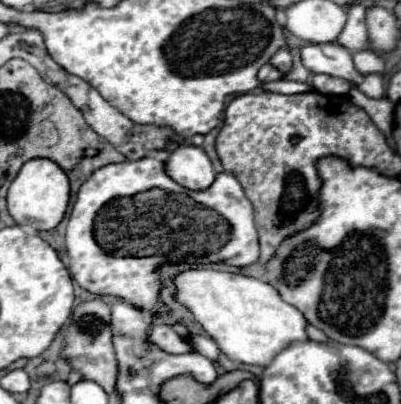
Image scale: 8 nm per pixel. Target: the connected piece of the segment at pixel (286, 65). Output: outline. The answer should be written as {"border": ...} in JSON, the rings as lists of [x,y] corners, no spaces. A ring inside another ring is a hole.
{"border":[[[287,45],[281,47],[281,49],[279,49],[271,59],[269,59],[269,65],[277,67],[281,73],[287,73],[287,71],[291,69],[291,65],[293,65],[293,57],[291,57],[289,47],[287,47]]]}

